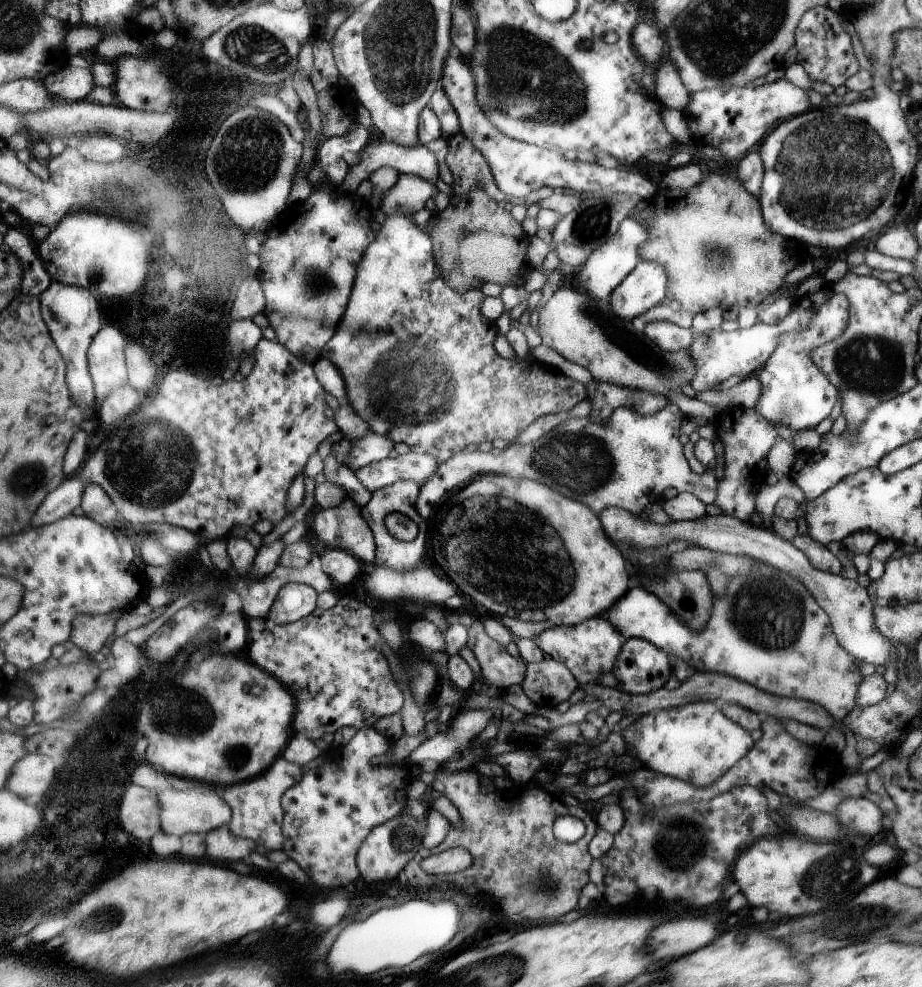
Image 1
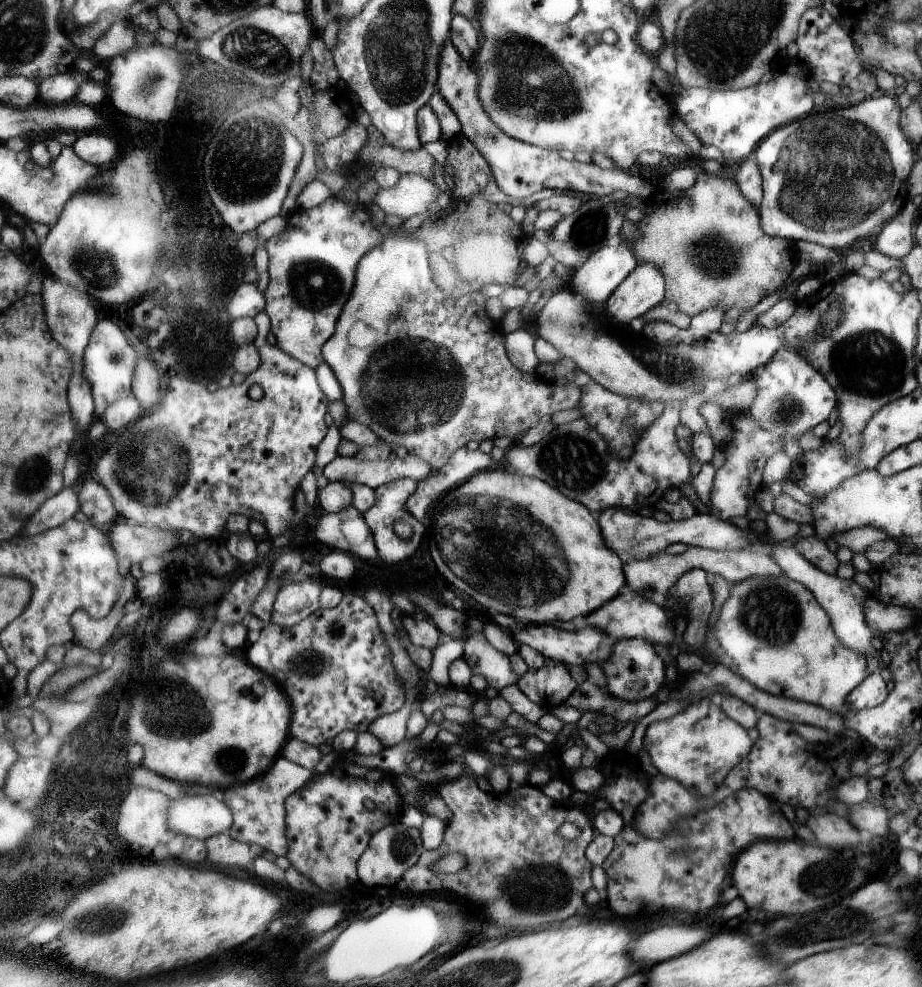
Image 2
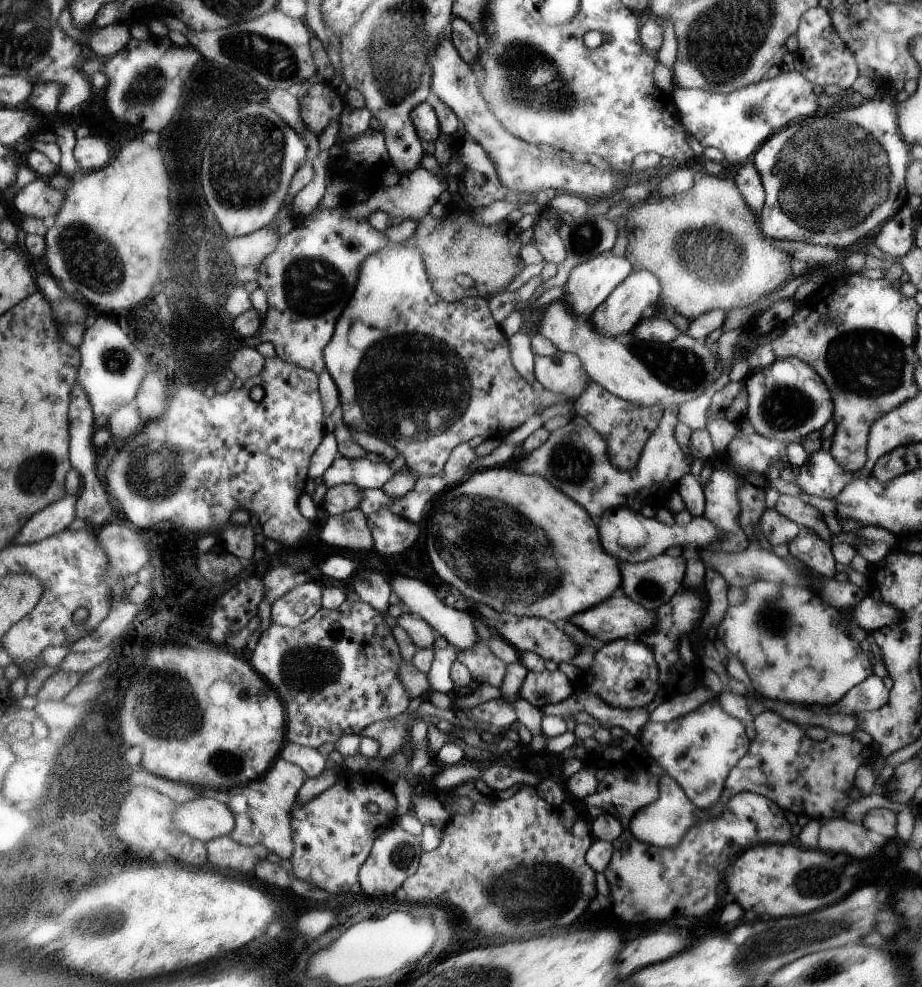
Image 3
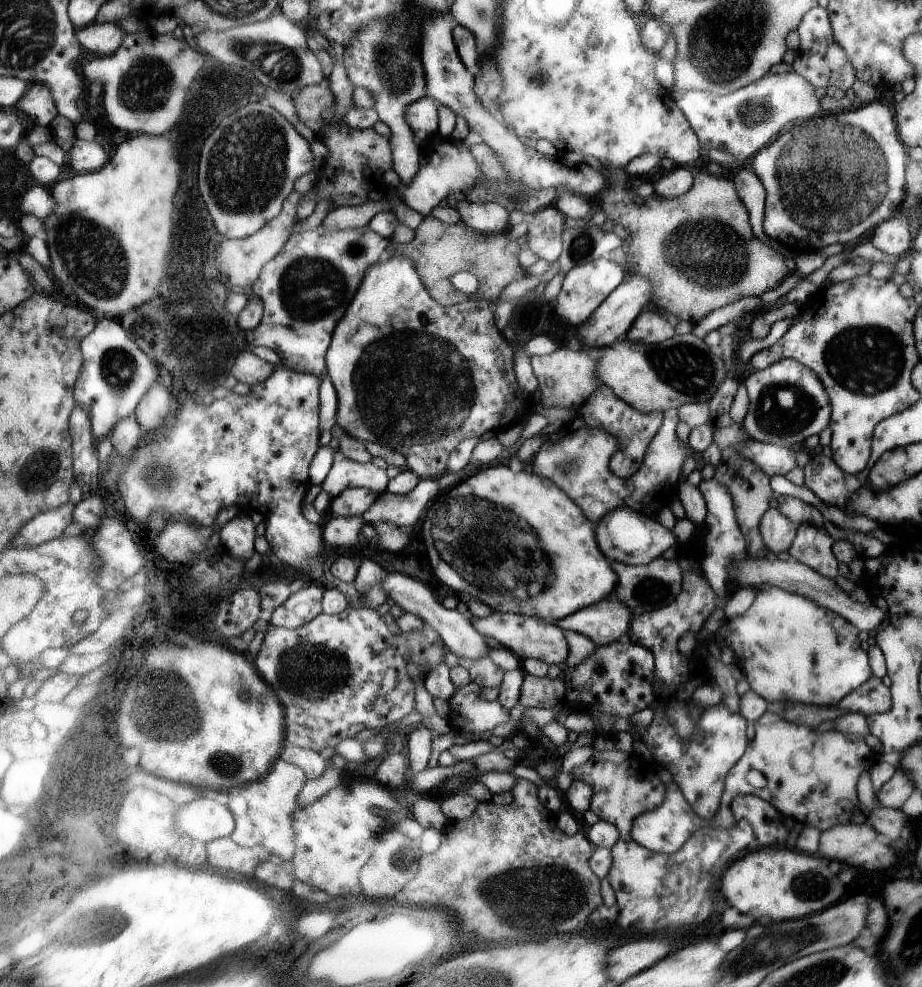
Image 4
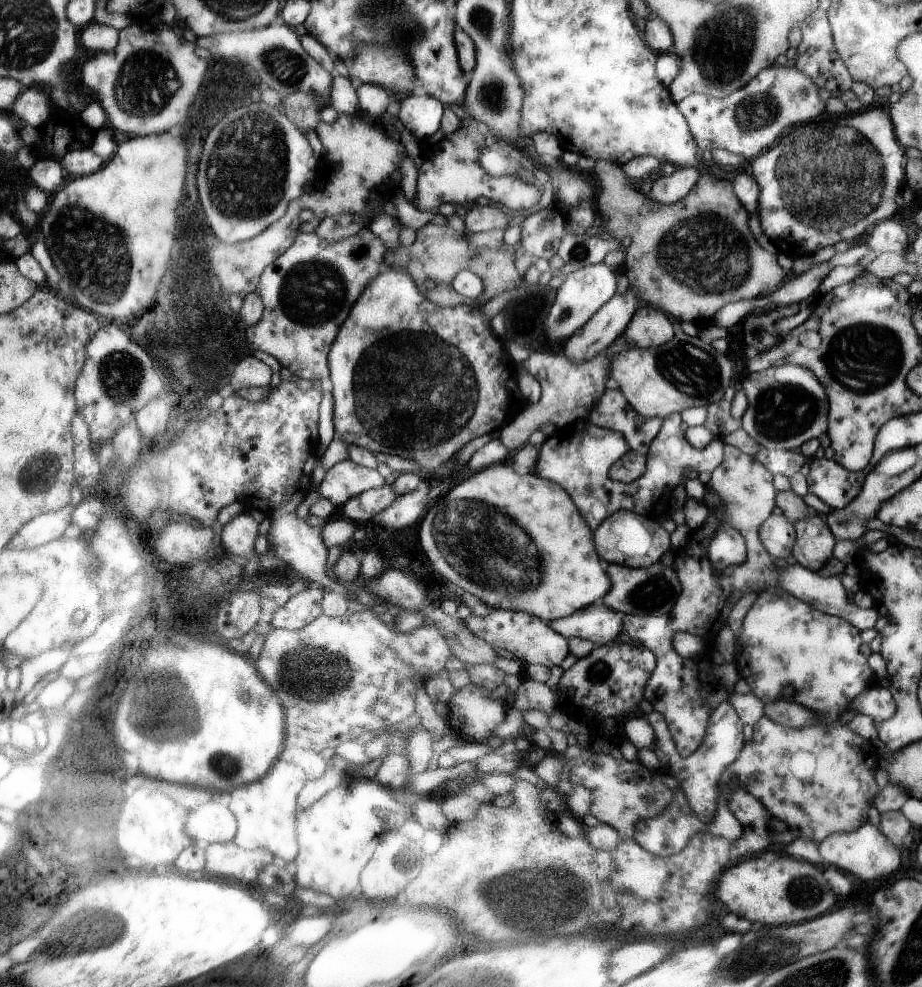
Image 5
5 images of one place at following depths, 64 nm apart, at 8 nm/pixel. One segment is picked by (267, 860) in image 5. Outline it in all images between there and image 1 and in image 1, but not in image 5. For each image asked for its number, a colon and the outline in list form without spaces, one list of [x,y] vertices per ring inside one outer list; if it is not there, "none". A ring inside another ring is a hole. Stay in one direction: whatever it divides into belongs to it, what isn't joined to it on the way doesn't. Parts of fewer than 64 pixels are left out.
1: [[[221,826],[217,830],[211,830],[209,834],[205,834],[205,842],[207,842],[207,854],[211,858],[223,858],[223,860],[241,860],[243,856],[249,856],[251,852],[255,852],[257,842],[243,838],[239,834],[235,834],[233,830],[229,830],[231,826]]]
2: [[[223,832],[219,836],[213,836],[207,840],[207,858],[211,862],[227,864],[227,866],[241,866],[247,870],[253,870],[255,858],[263,854],[261,844],[249,844],[241,842],[229,832]]]
3: [[[221,836],[215,838],[207,844],[209,848],[209,856],[207,860],[211,860],[213,870],[223,866],[223,868],[233,868],[233,870],[241,870],[243,874],[257,870],[257,864],[261,860],[265,860],[269,856],[269,848],[267,846],[245,846],[237,840],[233,840],[231,836]]]
4: [[[219,838],[215,842],[209,842],[207,848],[209,848],[209,864],[221,870],[235,870],[237,874],[241,872],[245,878],[249,874],[255,874],[257,868],[263,862],[269,862],[271,856],[269,848],[265,846],[255,846],[251,850],[239,846],[231,838]]]

